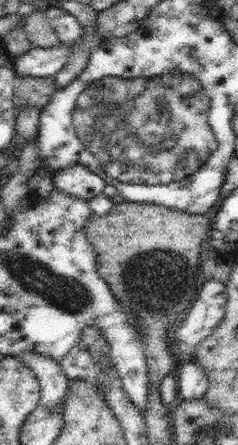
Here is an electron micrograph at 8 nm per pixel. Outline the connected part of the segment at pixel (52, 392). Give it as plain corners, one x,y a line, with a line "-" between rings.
22,352
17,356
39,380
41,388
40,403
49,408
61,408
68,392
69,380
60,362
40,352

